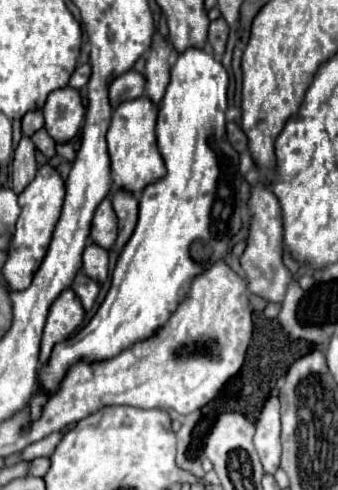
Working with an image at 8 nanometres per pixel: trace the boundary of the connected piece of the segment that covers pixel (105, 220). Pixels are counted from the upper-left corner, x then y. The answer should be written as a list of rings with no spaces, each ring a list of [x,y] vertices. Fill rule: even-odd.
[[[109,197],[99,203],[93,223],[91,223],[91,239],[103,249],[111,249],[117,239],[117,217]]]

